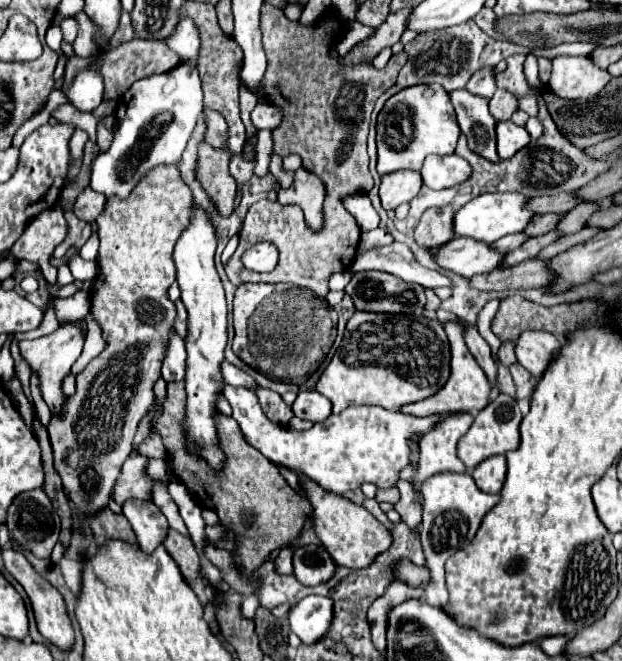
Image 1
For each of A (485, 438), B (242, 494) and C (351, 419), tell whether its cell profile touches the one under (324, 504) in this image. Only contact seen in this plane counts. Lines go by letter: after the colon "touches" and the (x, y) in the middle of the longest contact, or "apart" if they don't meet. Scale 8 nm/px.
A: apart
B: touches (309, 504)
C: touches (319, 486)

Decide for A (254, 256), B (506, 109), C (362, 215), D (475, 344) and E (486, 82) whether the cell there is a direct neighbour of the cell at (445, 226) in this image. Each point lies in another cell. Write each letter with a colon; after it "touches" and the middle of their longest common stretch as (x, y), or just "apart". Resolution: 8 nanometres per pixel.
A: apart
B: apart
C: apart
D: apart
E: apart

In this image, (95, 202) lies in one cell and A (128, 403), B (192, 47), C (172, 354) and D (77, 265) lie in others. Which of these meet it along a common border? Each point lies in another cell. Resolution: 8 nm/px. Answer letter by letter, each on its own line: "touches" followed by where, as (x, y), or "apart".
A: touches (102, 209)
B: touches (98, 191)
C: apart
D: apart

